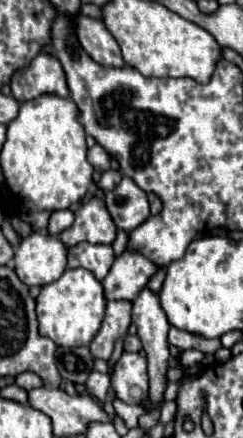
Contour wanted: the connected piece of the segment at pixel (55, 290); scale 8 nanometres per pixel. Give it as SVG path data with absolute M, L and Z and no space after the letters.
M67 269L57 281L43 285L37 297L39 333L59 347L87 347L97 335L105 315L105 295L101 281L87 269Z

